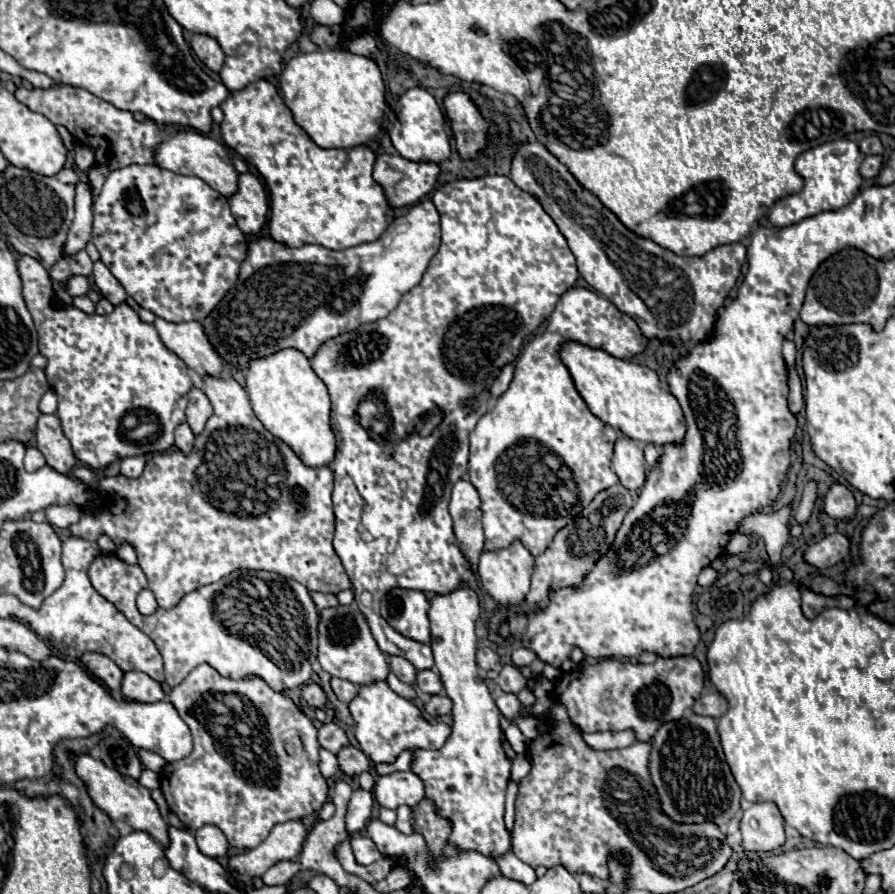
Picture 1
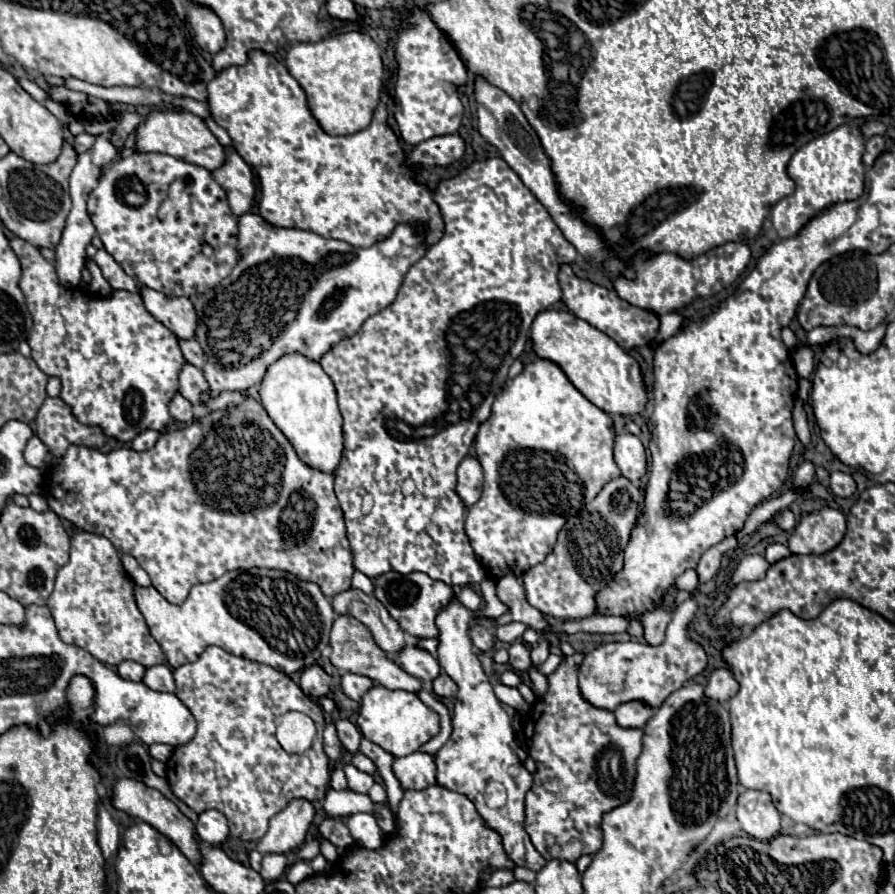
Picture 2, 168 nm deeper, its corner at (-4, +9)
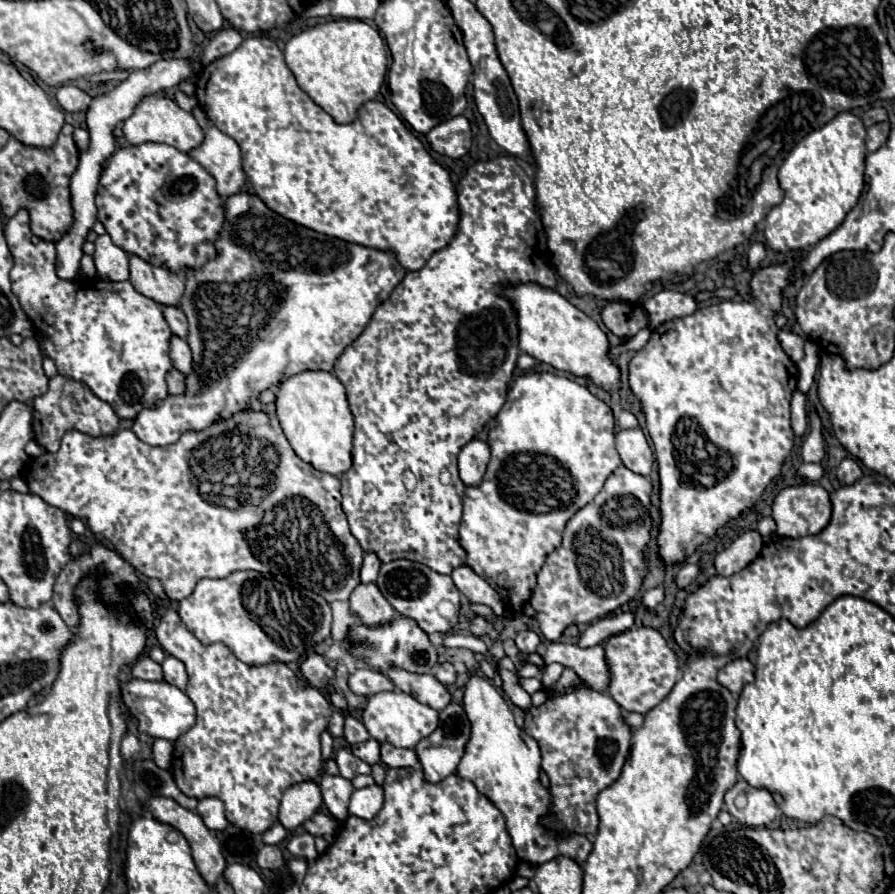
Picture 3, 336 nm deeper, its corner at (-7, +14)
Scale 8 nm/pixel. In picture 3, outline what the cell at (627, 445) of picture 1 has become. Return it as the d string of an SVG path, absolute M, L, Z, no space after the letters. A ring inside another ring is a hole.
M641 428L619 430L615 434L615 444L617 444L617 452L619 452L623 464L629 470L633 470L635 474L641 474L641 476L651 474L653 452L651 452Z

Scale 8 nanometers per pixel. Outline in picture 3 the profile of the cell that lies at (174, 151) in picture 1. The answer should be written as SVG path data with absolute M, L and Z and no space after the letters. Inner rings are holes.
M161 96L143 98L141 104L135 108L133 116L123 122L123 132L129 144L163 142L181 152L191 152L191 148L197 148L203 142L203 130L199 128L199 122L195 120L195 116L191 116L191 112L181 110L173 100L161 98Z

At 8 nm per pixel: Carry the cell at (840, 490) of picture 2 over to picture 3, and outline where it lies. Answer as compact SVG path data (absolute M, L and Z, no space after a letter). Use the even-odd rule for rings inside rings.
M845 458L837 468L837 478L841 484L855 484L863 476L859 464L851 458Z

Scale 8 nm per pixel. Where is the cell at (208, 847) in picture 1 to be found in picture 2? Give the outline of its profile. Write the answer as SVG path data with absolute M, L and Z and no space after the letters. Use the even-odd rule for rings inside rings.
M216 809L202 811L196 821L196 833L202 841L218 845L218 843L226 841L226 837L228 837L228 821Z

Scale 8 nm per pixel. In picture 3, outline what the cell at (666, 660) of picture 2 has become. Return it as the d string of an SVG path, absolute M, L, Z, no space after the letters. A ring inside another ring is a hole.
M553 642L547 646L547 654L545 654L545 664L551 664L551 646L561 646L557 652L557 662L571 668L585 686L597 690L597 692L605 692L609 688L609 680L611 680L611 672L607 668L607 660L605 660L605 648L593 646L593 648L579 648L575 644L563 644L563 642Z

